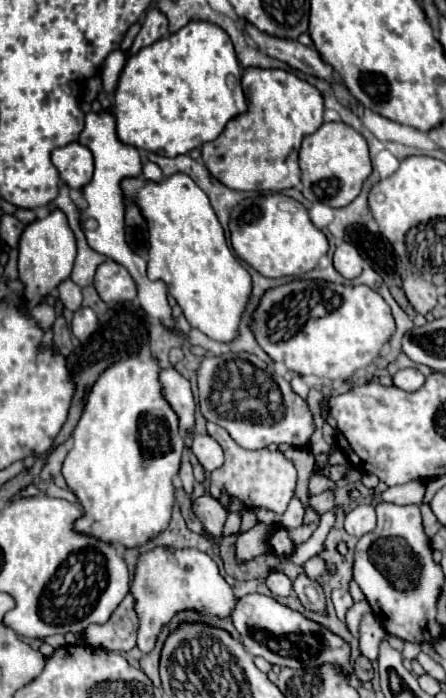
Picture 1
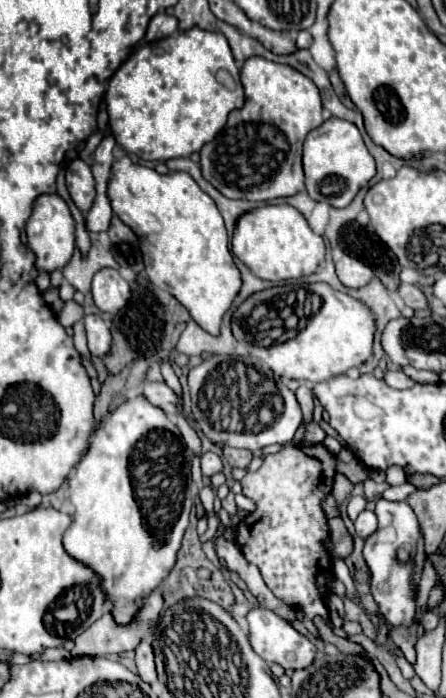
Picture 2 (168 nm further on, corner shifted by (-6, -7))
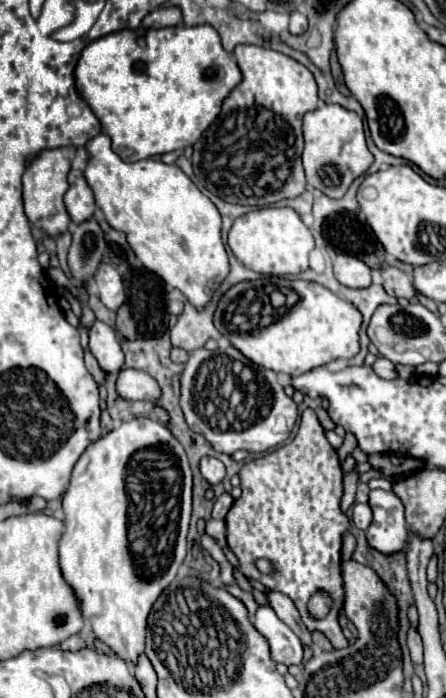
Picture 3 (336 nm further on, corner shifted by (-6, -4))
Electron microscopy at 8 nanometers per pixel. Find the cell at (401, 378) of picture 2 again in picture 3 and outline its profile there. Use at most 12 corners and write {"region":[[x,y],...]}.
{"region":[[387,358],[373,364],[377,376],[385,380],[399,378],[395,364]]}

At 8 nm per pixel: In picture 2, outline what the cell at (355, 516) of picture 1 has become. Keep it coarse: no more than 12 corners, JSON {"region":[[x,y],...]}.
{"region":[[361,511],[355,519],[357,535],[367,539],[377,529],[375,513]]}

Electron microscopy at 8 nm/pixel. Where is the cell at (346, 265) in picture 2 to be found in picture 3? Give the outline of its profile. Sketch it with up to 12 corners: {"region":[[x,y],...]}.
{"region":[[339,254],[335,278],[349,288],[367,288],[371,268],[355,256]]}

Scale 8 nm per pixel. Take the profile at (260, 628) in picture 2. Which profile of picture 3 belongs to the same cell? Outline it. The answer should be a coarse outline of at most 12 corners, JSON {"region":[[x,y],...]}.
{"region":[[259,606],[253,626],[267,638],[271,658],[301,664],[303,644],[271,606]]}

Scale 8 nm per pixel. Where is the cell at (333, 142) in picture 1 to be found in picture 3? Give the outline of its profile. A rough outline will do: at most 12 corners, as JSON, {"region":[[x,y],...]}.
{"region":[[339,104],[303,118],[307,184],[343,198],[373,164],[361,118]]}

